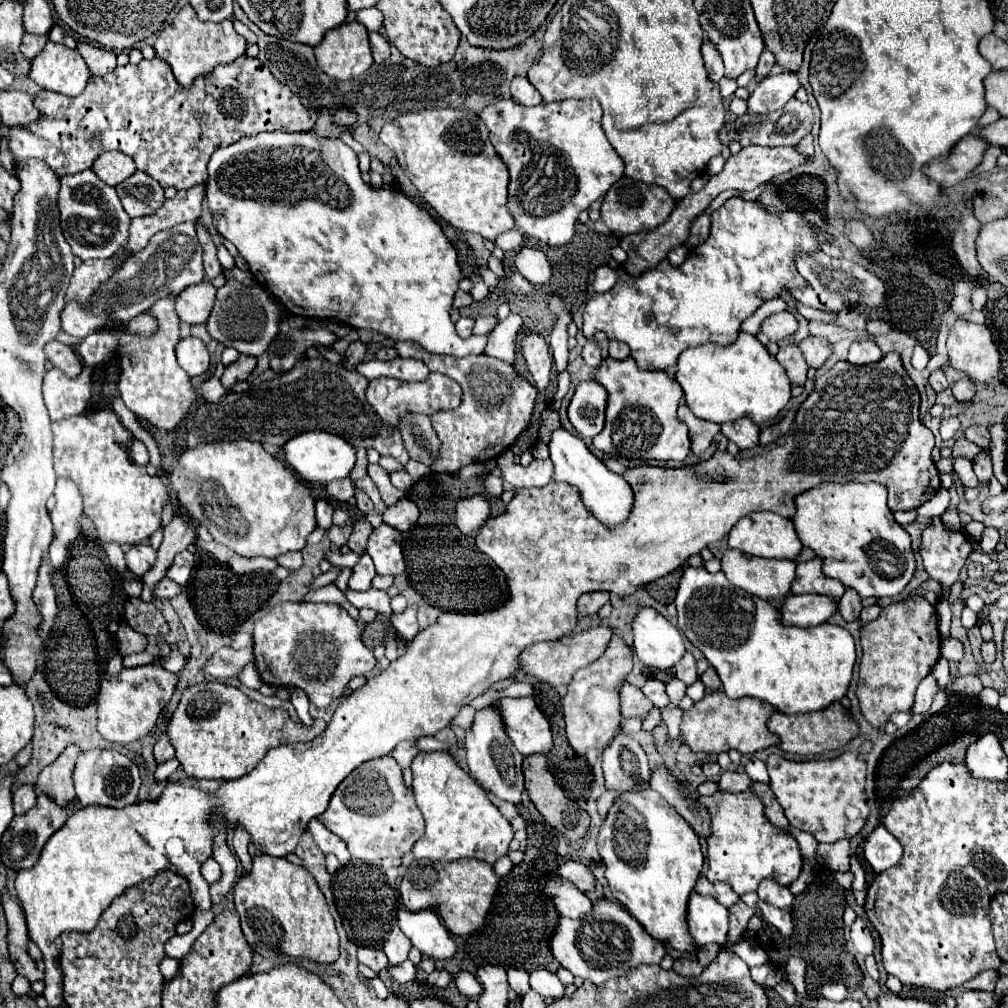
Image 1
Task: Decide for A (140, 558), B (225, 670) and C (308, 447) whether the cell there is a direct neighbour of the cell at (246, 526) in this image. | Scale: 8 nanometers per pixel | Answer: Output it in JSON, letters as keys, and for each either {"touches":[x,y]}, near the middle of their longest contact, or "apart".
{"A":"apart","B":"apart","C":{"touches":[295,473]}}

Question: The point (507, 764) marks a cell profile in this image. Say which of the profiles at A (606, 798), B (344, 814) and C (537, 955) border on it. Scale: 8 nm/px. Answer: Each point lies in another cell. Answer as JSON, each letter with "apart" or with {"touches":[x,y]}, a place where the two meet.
{"A":"apart","B":"apart","C":{"touches":[520,798]}}

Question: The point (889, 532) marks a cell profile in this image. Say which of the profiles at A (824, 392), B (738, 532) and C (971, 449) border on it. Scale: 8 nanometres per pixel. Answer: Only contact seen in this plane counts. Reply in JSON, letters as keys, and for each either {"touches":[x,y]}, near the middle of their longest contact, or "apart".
{"A":{"touches":[845,482]},"B":{"touches":[797,534]},"C":"apart"}

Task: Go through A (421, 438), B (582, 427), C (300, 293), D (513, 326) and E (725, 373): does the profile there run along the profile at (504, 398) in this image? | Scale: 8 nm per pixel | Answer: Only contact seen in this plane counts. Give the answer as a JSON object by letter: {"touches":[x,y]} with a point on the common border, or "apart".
{"A":{"touches":[438,438]},"B":"apart","C":{"touches":[437,353]},"D":{"touches":[498,358]},"E":"apart"}

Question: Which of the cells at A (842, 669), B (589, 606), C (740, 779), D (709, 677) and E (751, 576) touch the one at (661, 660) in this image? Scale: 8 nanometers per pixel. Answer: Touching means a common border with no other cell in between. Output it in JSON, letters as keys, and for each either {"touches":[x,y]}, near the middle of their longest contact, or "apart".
{"A":{"touches":[679,631]},"B":"apart","C":"apart","D":"apart","E":"apart"}

